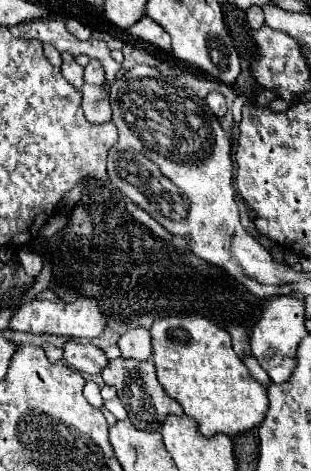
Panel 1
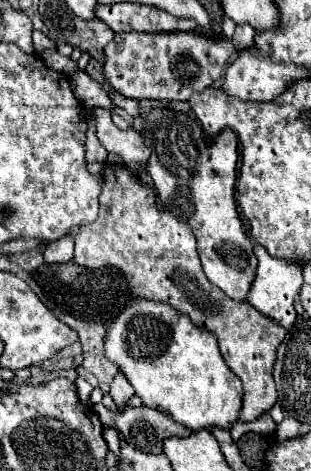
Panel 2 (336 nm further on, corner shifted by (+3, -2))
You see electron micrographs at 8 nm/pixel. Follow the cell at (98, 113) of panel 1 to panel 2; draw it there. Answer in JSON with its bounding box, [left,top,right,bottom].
[94,107,150,163]

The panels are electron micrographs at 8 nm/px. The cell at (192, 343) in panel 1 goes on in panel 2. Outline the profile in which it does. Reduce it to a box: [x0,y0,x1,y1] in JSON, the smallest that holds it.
[104,299,244,431]

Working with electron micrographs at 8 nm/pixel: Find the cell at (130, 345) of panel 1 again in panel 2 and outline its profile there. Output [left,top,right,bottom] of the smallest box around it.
[110,373,134,409]

